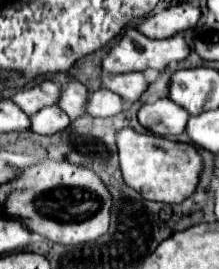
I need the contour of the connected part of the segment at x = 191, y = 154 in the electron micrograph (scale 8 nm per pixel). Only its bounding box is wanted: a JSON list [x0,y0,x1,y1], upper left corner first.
[116,127,202,203]

